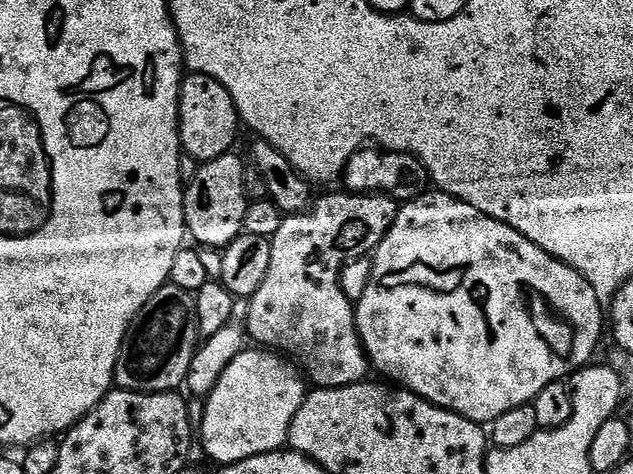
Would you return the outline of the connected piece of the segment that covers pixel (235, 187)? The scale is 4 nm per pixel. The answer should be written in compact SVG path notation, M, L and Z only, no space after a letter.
M230 152L215 160L198 165L195 180L185 186L185 229L188 237L193 238L198 247L224 248L230 246L245 228L245 213L249 211L250 199L245 192L246 163L236 158L236 153Z

